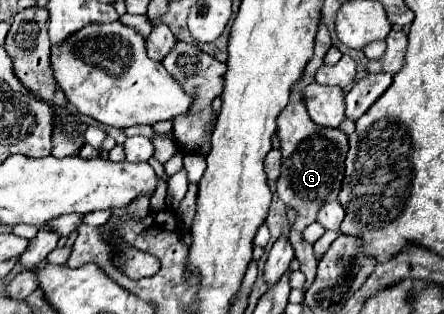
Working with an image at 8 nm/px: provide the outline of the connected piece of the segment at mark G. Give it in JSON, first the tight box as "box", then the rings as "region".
{"box":[278,18,348,290],"region":[[[320,18],[320,22],[318,22],[318,32],[316,32],[316,46],[314,46],[314,56],[310,58],[310,62],[306,64],[306,68],[304,68],[304,72],[302,72],[302,78],[298,80],[298,84],[292,88],[292,96],[290,96],[290,104],[280,112],[280,116],[278,116],[278,138],[280,138],[280,150],[282,150],[282,174],[280,174],[280,178],[278,178],[278,196],[280,196],[280,200],[286,204],[286,206],[290,206],[294,212],[296,212],[296,222],[292,224],[292,228],[290,228],[289,240],[294,248],[295,258],[300,262],[300,271],[306,276],[306,284],[304,284],[304,290],[311,286],[315,280],[318,261],[316,260],[313,252],[312,244],[306,242],[302,237],[302,231],[306,226],[310,226],[312,222],[316,222],[316,214],[318,214],[318,210],[326,204],[326,202],[330,202],[330,200],[336,200],[338,198],[338,190],[342,190],[342,174],[344,174],[344,160],[346,160],[346,154],[348,154],[348,136],[346,134],[342,134],[340,130],[328,130],[328,128],[322,128],[322,126],[318,126],[318,124],[314,124],[312,120],[310,120],[310,116],[308,116],[308,112],[306,112],[306,106],[304,106],[304,100],[302,100],[302,90],[308,86],[308,84],[314,84],[316,80],[314,80],[314,76],[316,76],[316,72],[318,72],[318,68],[324,64],[324,54],[328,52],[328,48],[332,46],[332,42],[330,42],[330,32],[328,32],[328,28],[326,28],[326,24],[322,22],[322,18]]]}

